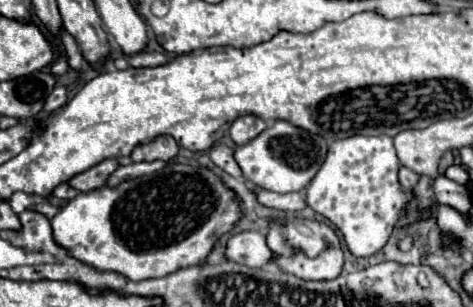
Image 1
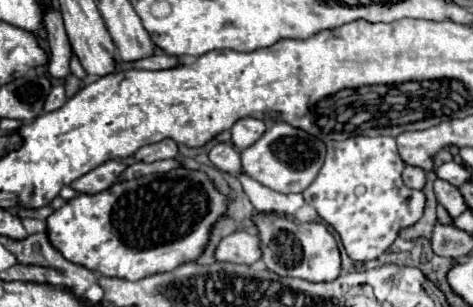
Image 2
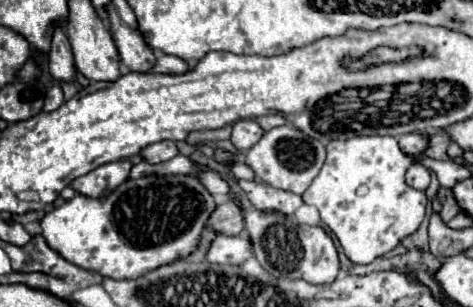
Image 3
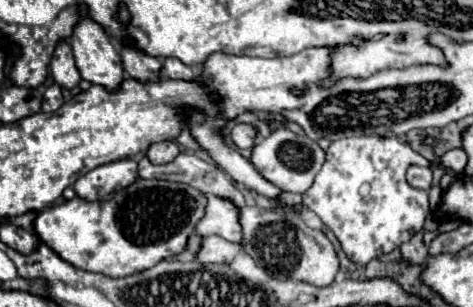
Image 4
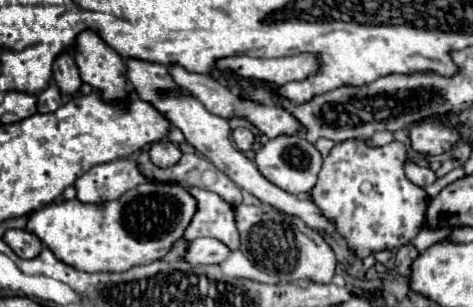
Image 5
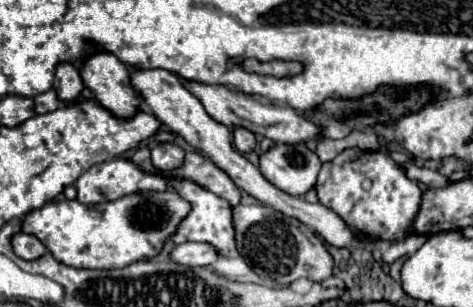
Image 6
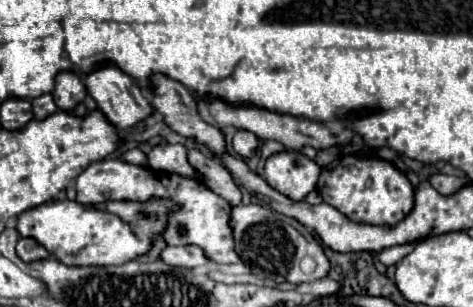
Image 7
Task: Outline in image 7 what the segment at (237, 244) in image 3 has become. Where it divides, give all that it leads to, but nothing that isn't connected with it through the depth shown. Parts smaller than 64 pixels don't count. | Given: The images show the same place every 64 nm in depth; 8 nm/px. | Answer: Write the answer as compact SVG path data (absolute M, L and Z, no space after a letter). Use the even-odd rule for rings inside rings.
M166 246L160 252L160 260L176 268L194 268L208 262L198 246Z

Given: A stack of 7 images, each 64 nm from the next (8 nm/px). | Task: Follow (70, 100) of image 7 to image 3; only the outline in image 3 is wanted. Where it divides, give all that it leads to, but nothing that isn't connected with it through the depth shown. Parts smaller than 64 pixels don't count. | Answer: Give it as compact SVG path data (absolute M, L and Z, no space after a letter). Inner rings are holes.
M62 28L54 30L52 50L50 50L50 74L58 82L74 82L76 80L76 64L74 54L68 42L68 36Z

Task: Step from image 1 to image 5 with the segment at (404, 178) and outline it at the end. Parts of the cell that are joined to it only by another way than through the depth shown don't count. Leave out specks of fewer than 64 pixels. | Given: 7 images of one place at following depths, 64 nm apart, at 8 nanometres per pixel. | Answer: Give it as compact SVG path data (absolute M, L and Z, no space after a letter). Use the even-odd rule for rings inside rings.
M406 164L406 178L410 182L414 182L416 186L428 186L434 184L438 180L438 176L434 174L434 170L430 170L428 166L416 166L416 164Z

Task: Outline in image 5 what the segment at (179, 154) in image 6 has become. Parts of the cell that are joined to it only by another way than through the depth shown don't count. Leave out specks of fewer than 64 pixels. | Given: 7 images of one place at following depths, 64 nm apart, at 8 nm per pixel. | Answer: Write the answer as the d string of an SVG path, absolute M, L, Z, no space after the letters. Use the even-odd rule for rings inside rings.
M168 140L156 142L150 148L150 158L158 168L170 168L172 164L176 164L180 160L180 156L182 156L180 148Z

